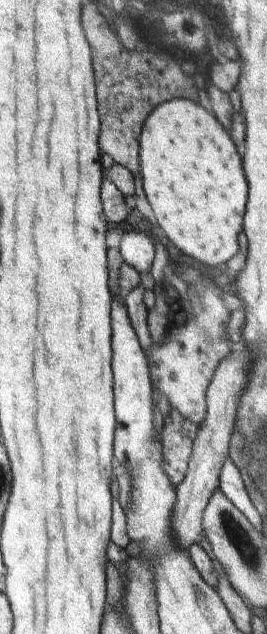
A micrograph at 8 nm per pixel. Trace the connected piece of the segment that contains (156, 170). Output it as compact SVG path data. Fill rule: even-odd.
M169 100L153 108L139 136L139 174L155 222L177 250L209 266L221 266L237 254L237 234L241 232L247 184L235 142L213 114L191 100Z

